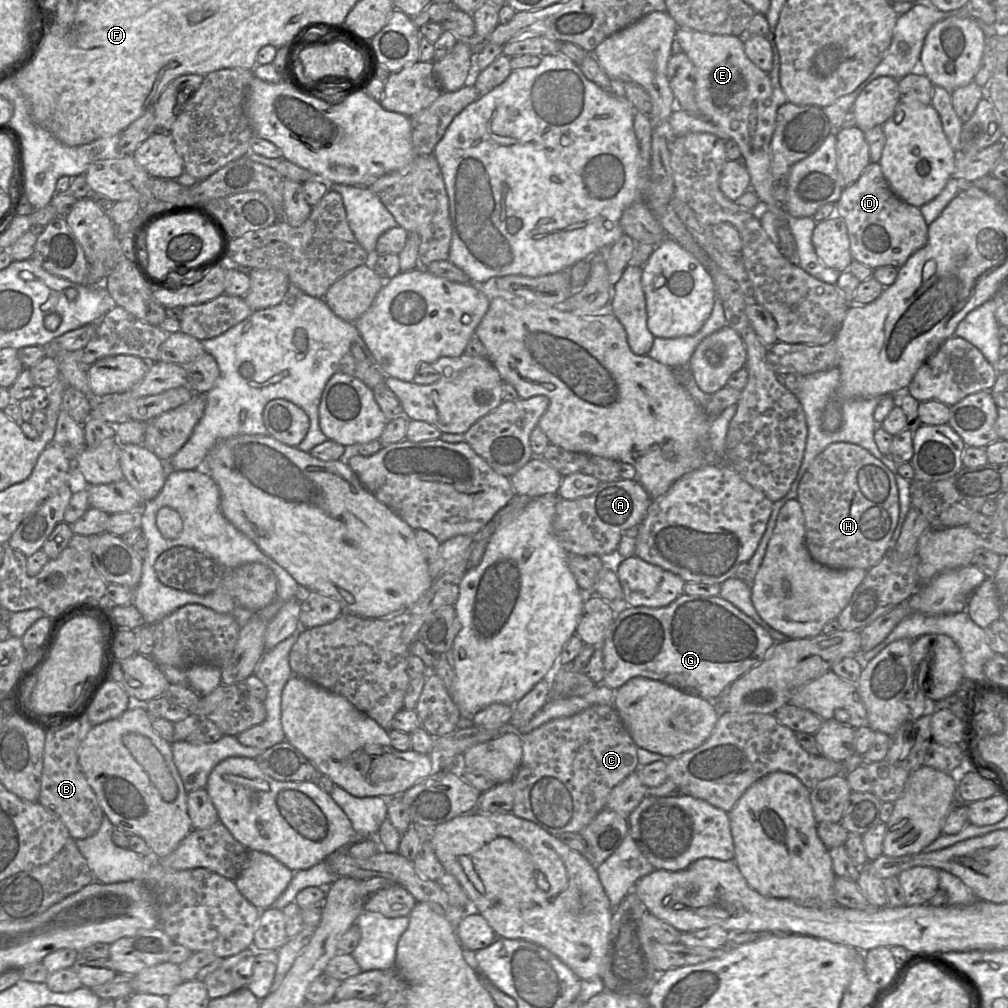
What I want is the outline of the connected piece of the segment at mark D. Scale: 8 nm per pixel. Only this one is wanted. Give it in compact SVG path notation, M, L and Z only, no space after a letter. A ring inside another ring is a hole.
M870 162L858 180L844 187L835 203L835 214L846 224L853 260L871 269L881 266L898 269L927 243L928 225L920 208L906 203L893 192L879 163Z

